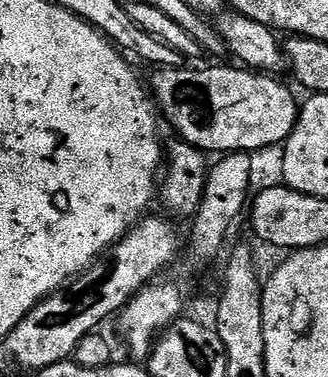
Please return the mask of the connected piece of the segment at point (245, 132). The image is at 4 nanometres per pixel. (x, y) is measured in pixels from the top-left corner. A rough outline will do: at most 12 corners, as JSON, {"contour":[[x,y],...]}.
{"contour":[[157,69],[177,139],[212,156],[287,142],[300,114],[279,77]]}

